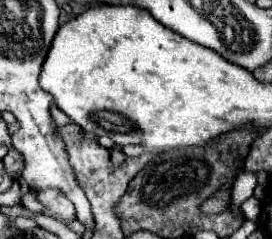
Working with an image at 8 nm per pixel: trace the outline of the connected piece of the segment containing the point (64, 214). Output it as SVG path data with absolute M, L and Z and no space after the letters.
M34 188L36 192L36 200L44 206L42 214L50 216L50 218L58 218L64 222L72 222L76 220L76 210L72 206L72 202L56 188Z

